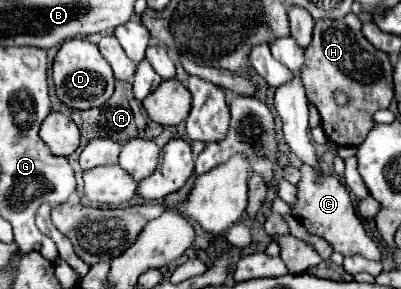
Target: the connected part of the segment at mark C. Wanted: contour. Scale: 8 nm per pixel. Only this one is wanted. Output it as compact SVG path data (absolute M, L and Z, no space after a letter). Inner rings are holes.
M301 165L299 168L301 178L297 183L297 201L291 205L291 213L295 219L301 221L301 225L313 233L327 239L335 251L347 255L363 255L365 259L379 261L381 253L377 249L377 243L367 235L361 219L355 213L355 207L351 203L351 197L347 189L339 183L337 177L323 175L321 181L317 181L315 171L309 165Z

